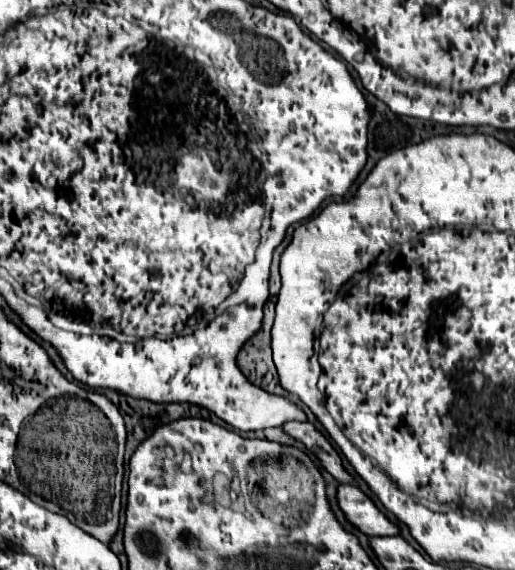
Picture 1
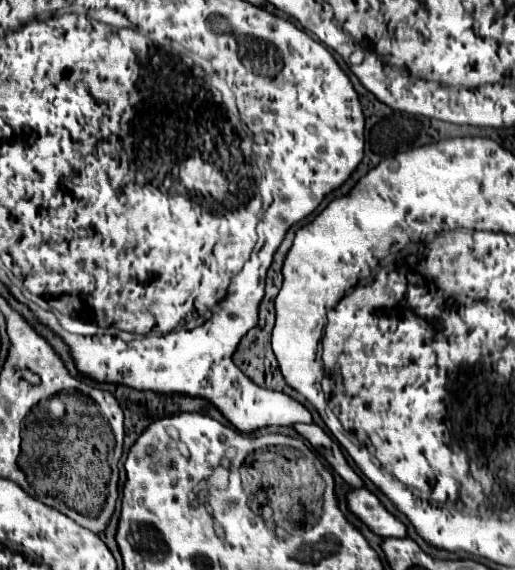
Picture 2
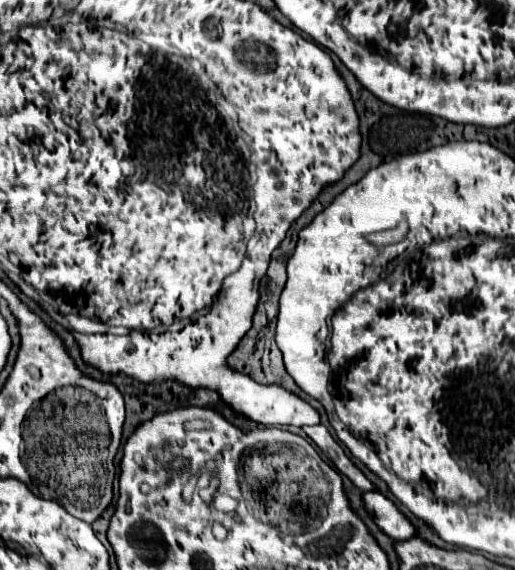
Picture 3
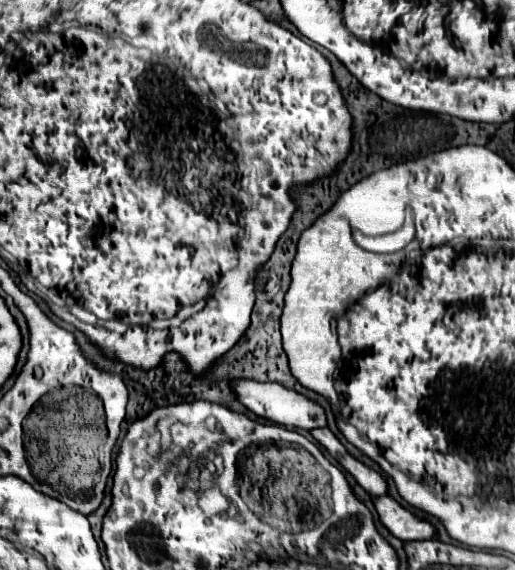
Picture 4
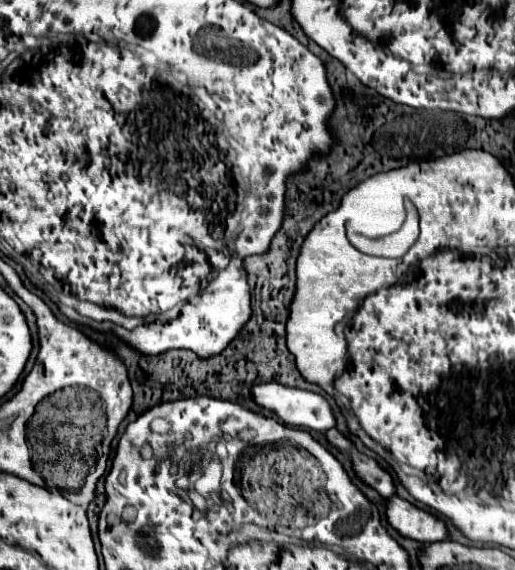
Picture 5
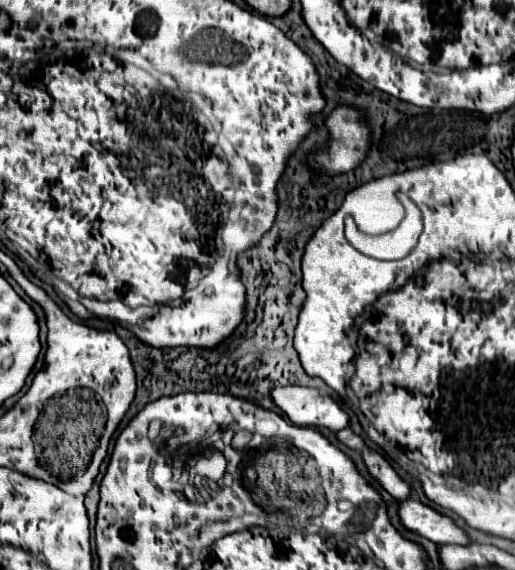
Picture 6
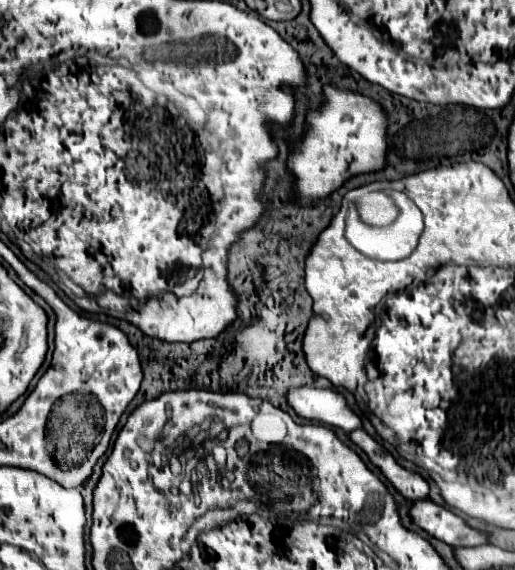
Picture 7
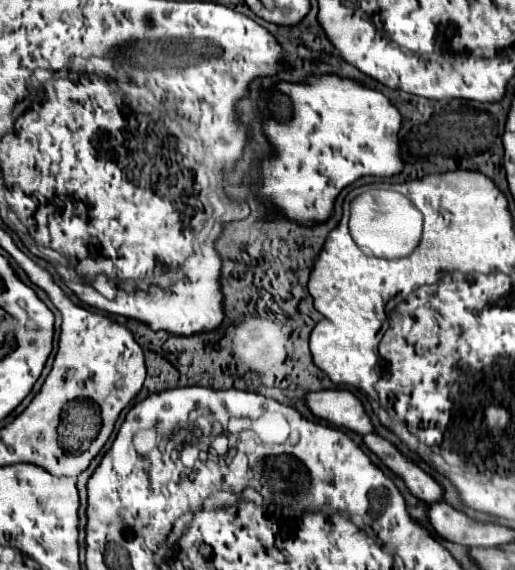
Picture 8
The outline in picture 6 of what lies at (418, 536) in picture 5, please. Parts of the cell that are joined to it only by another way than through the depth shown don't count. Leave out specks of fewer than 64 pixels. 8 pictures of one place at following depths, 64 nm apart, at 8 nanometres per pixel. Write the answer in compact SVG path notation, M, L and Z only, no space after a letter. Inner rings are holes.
M408 498L398 502L398 518L400 524L422 536L432 540L434 544L468 544L468 536L462 528L458 528L448 516L442 516L434 508Z

